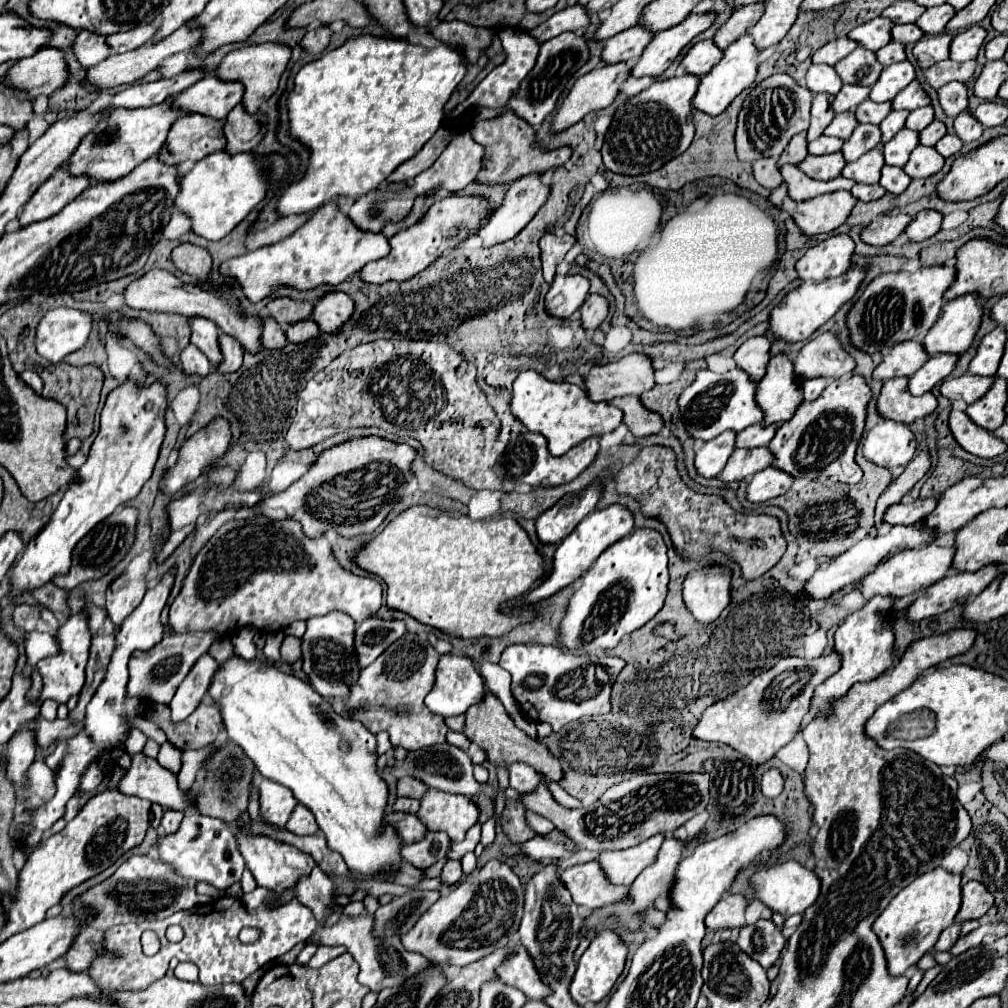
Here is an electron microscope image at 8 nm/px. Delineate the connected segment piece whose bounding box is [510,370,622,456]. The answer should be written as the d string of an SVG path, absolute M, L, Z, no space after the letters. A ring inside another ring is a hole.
M528 370L514 380L510 414L520 420L530 432L542 434L552 456L562 456L582 440L608 434L622 424L620 410L606 406L606 402L588 402L588 396L580 386L550 382L546 378L540 378L540 374L536 374L534 370Z

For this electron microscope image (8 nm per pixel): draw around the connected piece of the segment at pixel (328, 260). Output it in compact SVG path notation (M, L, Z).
M324 206L320 214L312 214L304 226L300 226L288 238L272 244L262 246L254 252L246 252L238 258L226 260L220 264L220 274L234 278L240 286L244 296L256 304L264 298L270 298L280 288L298 288L298 290L312 290L322 284L336 286L344 282L348 276L362 270L364 264L372 260L380 260L388 254L388 238L380 234L364 234L356 230L352 222L348 222L346 214L336 210L336 206Z

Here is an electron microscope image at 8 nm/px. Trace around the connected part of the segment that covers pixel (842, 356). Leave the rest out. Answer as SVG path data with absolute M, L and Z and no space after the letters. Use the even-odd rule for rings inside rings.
M824 332L804 344L794 360L794 374L798 380L810 378L842 378L854 370L850 354L840 350L840 342L834 332Z

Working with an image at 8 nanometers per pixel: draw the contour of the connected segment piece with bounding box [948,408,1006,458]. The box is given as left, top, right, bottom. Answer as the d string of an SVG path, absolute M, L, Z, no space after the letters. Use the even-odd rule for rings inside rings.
M952 408L948 418L948 428L954 436L954 440L970 454L980 458L996 458L1006 450L1006 442L996 438L992 432L980 430L980 426L974 426L970 418L960 412L958 408Z

